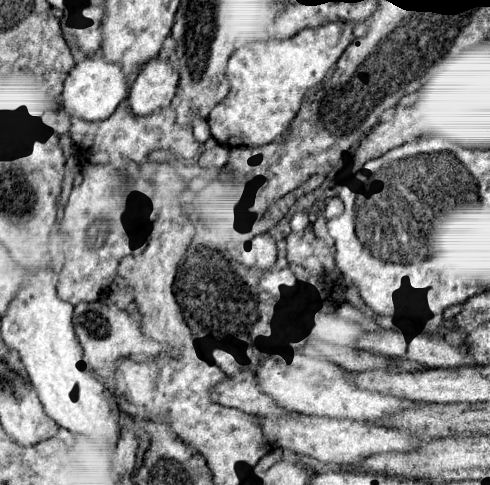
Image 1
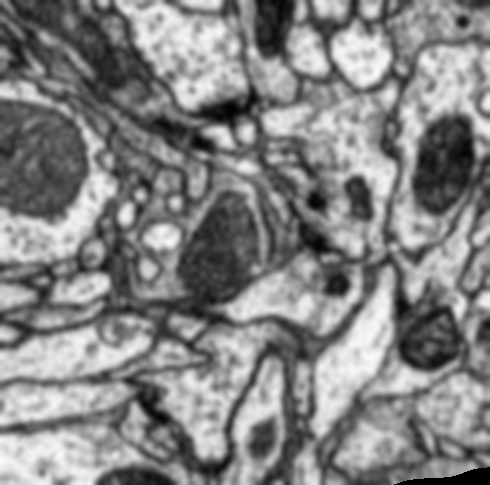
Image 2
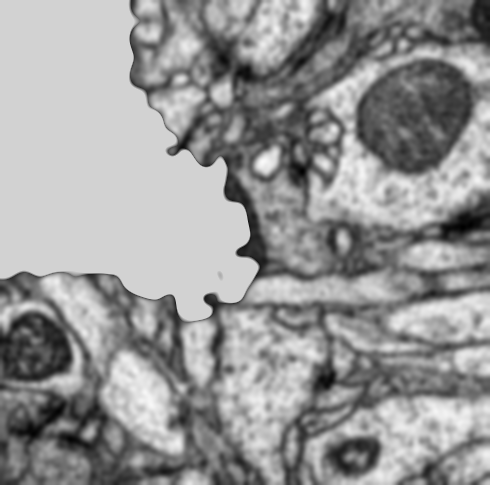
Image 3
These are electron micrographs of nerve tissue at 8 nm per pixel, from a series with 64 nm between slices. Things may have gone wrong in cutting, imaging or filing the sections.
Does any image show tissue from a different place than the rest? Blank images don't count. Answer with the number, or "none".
none

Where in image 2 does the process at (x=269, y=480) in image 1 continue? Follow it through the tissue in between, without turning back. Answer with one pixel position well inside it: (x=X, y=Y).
(x=135, y=429)

